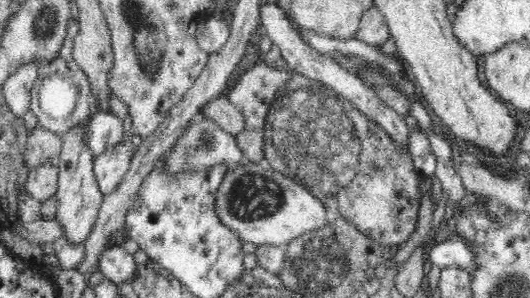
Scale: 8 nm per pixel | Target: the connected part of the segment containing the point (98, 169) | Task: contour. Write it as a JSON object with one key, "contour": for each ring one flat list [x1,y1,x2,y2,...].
{"contour":[[129,141,124,142,125,144,121,142,93,159,93,173,103,195,115,191,115,187,130,167,131,151,135,151,135,148]]}

